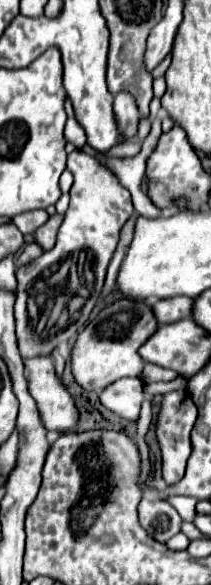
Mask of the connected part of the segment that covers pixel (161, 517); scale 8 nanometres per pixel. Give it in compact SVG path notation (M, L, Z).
M142 500L138 506L142 528L158 542L168 542L182 528L182 518L168 502Z

